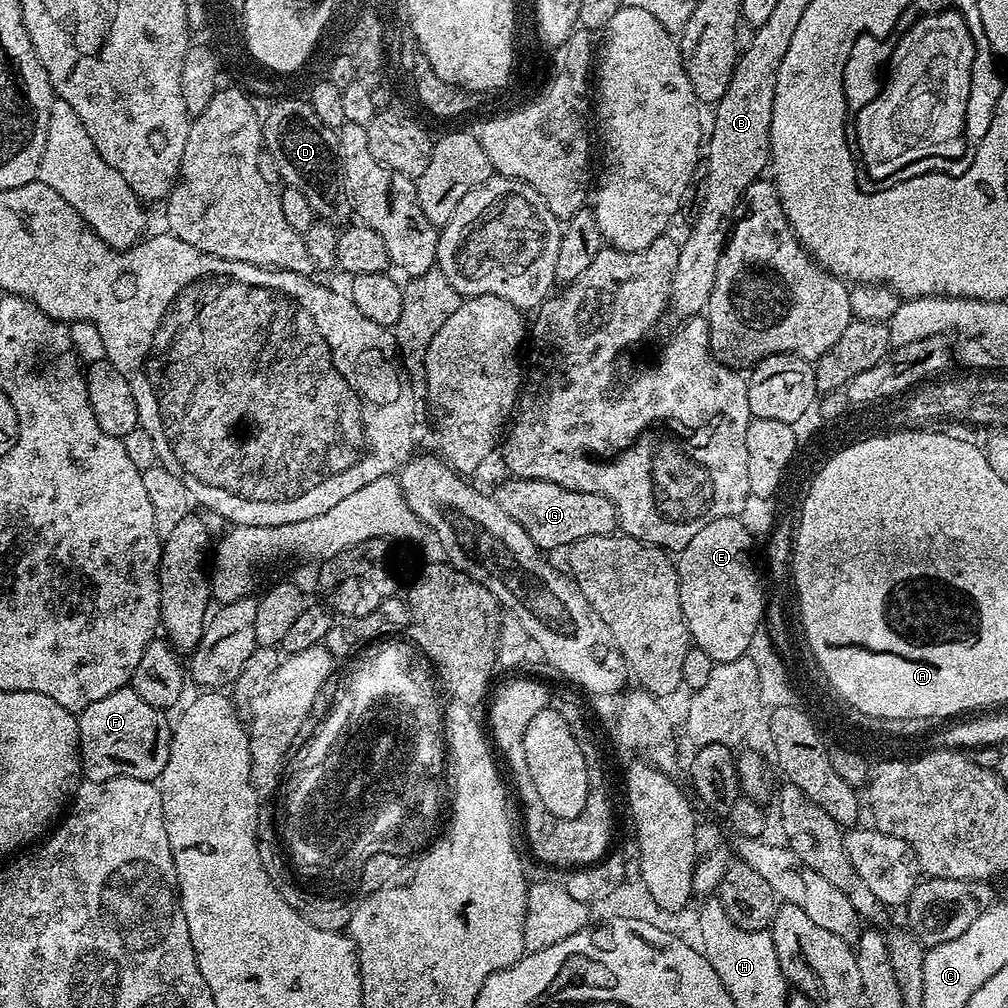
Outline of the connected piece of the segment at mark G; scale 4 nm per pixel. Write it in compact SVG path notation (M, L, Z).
M508 478L505 484L497 486L494 499L502 510L506 510L506 514L510 514L510 518L514 518L514 522L518 522L518 526L522 526L522 530L526 530L528 537L541 550L567 549L587 536L613 535L618 528L616 507L605 496L575 492L548 480Z

